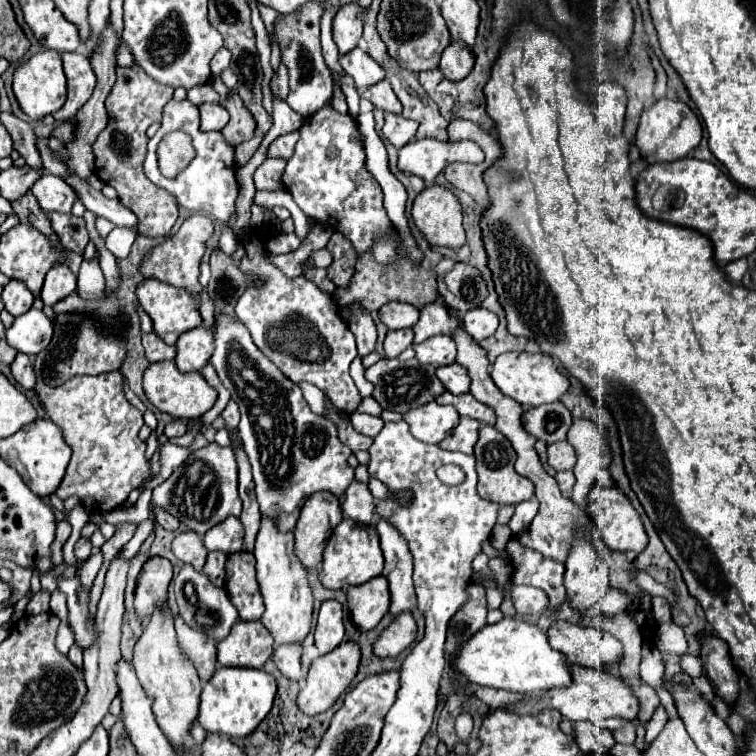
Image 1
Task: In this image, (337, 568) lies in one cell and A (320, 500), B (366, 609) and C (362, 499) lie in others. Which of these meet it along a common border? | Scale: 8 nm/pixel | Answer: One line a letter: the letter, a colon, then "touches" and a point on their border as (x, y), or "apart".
A: touches (326, 542)
B: touches (363, 583)
C: touches (358, 523)

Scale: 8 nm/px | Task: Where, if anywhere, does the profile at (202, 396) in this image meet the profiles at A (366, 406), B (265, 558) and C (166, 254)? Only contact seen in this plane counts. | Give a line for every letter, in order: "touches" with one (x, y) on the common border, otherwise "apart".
A: apart
B: apart
C: apart

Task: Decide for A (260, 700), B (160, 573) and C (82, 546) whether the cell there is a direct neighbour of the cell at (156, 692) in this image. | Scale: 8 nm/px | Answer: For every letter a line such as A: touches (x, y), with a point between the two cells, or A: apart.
A: touches (199, 700)
B: touches (155, 609)
C: apart

